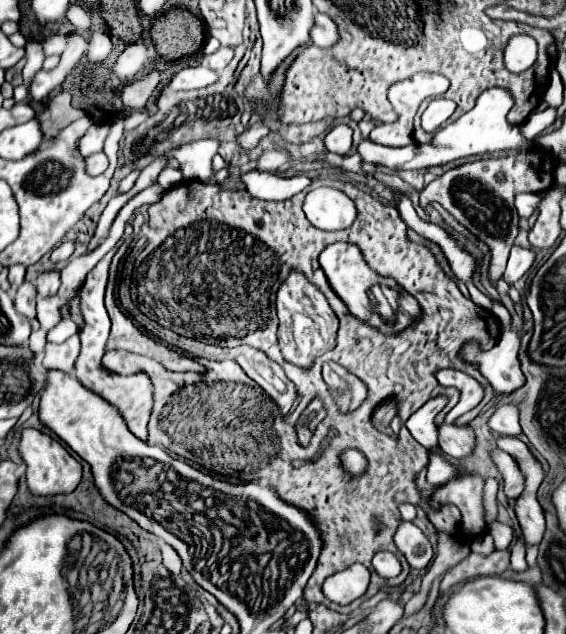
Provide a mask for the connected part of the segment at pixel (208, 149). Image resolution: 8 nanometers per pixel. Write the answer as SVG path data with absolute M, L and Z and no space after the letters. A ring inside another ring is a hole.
M197 141L197 143L187 143L183 147L177 147L173 151L173 157L181 163L181 173L185 179L197 179L197 181L207 181L213 177L215 171L210 170L211 161L217 153L217 141Z

